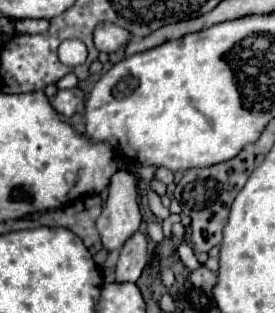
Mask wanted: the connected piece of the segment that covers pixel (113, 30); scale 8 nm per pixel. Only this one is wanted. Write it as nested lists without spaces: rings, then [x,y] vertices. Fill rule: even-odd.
[[[101,22],[95,26],[93,32],[93,44],[99,52],[115,52],[121,46],[125,46],[131,40],[131,34],[111,22]]]

